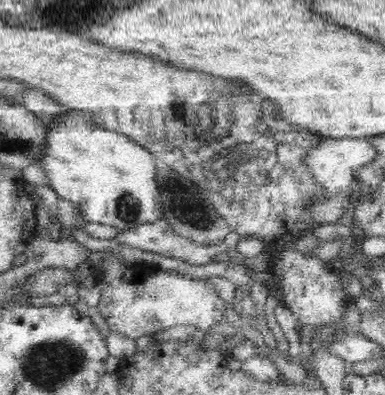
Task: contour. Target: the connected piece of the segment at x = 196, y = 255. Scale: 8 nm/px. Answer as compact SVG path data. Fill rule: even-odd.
M156 223L143 224L141 227L137 227L133 230L120 230L119 234L114 238L114 241L110 241L108 246L121 244L121 246L130 246L131 248L138 248L143 251L155 252L165 256L173 256L173 258L188 262L191 265L205 266L205 264L215 263L215 260L219 258L219 254L223 254L223 252L227 252L227 250L236 248L240 239L241 238L238 235L231 232L231 234L228 234L225 240L220 243L199 244L191 239L175 234L173 230L163 227L162 224Z

